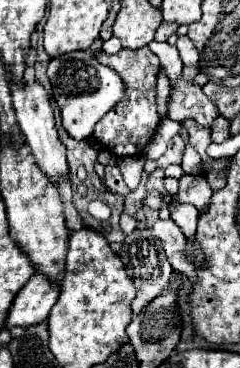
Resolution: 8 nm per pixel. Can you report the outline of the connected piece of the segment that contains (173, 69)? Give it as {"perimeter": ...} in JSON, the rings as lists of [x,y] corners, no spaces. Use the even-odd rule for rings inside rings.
{"perimeter":[[[151,41],[147,47],[161,59],[163,71],[167,73],[171,85],[175,85],[179,81],[181,69],[183,69],[183,63],[181,63],[181,57],[177,53],[177,47],[171,47],[169,43],[157,43],[157,41]]]}

